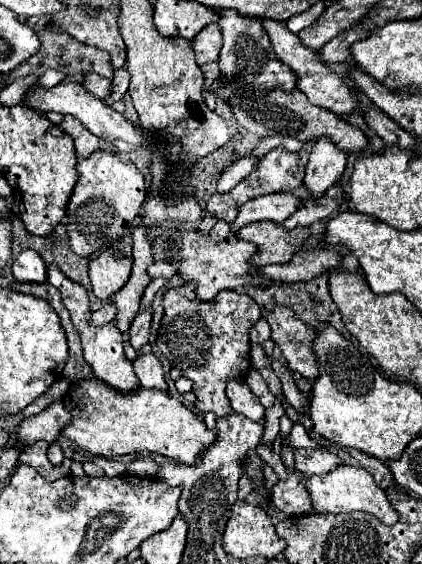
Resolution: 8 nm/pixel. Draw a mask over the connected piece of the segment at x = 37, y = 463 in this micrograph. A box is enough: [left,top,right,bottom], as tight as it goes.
[19,442,73,482]

